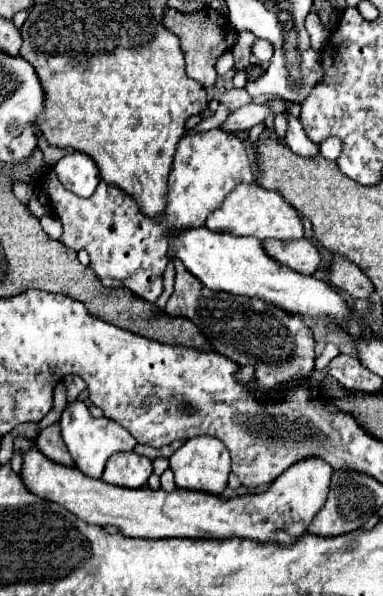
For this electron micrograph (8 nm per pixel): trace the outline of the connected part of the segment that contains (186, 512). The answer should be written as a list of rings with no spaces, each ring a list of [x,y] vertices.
[[[36,447],[24,455],[20,471],[20,477],[30,493],[66,507],[86,523],[100,527],[112,525],[128,537],[250,537],[254,541],[276,541],[280,545],[288,545],[306,533],[310,521],[326,503],[330,475],[332,469],[326,461],[308,457],[306,461],[298,461],[298,465],[286,469],[286,473],[282,473],[282,477],[278,477],[278,481],[274,481],[274,485],[270,485],[270,489],[262,495],[222,499],[218,495],[184,489],[176,489],[172,493],[162,489],[124,489],[102,479],[84,477],[84,473],[76,467],[58,465],[56,461],[46,459]]]

